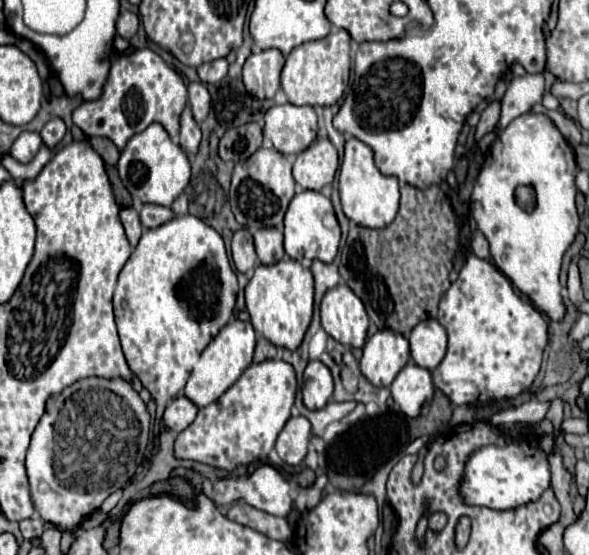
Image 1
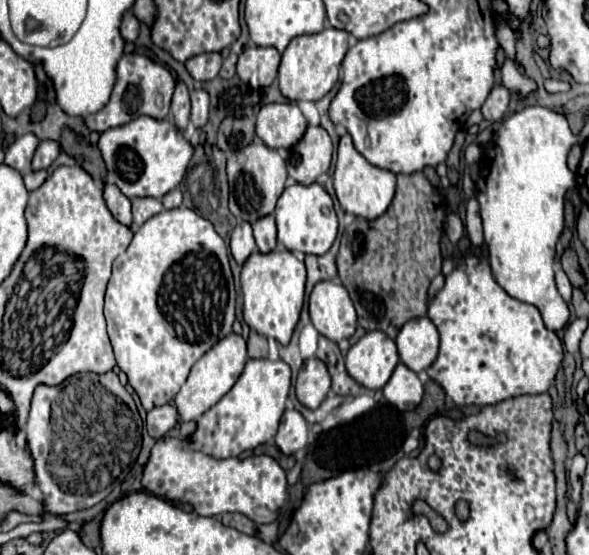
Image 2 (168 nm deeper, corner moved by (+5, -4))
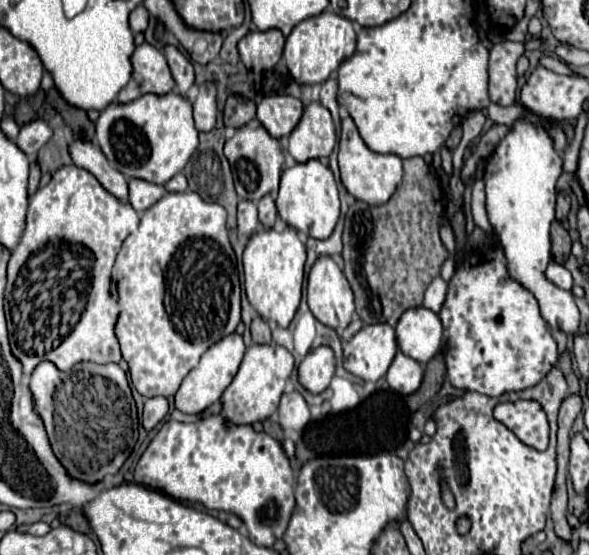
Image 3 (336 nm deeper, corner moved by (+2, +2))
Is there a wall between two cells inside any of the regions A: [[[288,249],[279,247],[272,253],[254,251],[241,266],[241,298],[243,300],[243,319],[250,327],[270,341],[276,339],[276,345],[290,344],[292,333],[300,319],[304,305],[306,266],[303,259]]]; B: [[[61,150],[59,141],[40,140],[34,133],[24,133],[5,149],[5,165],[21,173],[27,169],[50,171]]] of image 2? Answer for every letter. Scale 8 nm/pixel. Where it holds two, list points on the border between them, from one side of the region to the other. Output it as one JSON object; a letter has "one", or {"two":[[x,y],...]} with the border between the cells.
{"A":"one","B":{"two":[[41,140],[35,148],[30,168]]}}

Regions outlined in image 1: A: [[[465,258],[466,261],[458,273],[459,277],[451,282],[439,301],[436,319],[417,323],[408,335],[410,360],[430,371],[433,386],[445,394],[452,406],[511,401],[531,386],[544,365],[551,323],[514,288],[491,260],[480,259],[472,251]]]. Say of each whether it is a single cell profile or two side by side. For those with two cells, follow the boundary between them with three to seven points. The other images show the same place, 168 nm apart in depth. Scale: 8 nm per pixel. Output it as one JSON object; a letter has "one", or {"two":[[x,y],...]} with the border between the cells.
{"A":{"two":[[436,317],[436,320],[447,335],[447,344],[445,354],[432,371]]}}

